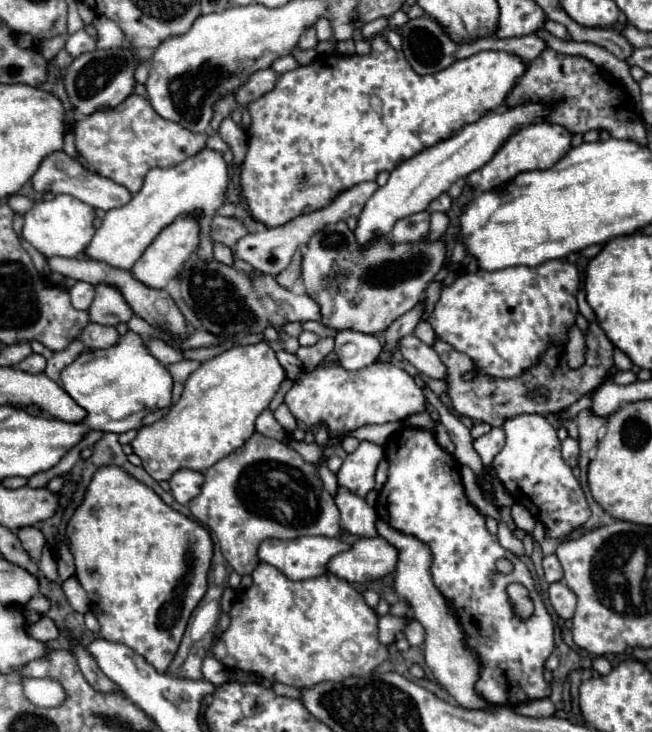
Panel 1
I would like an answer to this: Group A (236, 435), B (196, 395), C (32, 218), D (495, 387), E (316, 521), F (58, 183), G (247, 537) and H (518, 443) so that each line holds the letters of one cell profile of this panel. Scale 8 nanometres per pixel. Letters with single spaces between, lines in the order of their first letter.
A B
C
D
E G
F
H

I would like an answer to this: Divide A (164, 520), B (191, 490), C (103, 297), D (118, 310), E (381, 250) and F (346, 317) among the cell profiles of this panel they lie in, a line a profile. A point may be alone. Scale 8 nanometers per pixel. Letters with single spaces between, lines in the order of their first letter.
A
B
C D
E F

